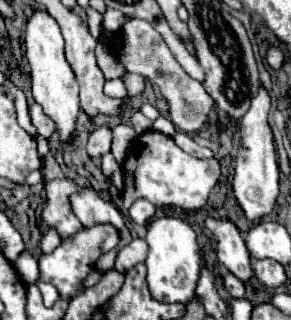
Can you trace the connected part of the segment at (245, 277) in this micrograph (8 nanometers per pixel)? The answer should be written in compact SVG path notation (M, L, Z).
M207 220L207 230L217 242L217 258L221 266L225 266L231 274L235 274L241 282L249 282L253 276L253 268L249 262L249 250L243 242L243 236L229 220Z

